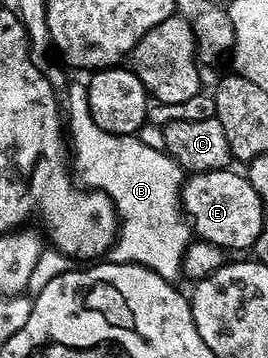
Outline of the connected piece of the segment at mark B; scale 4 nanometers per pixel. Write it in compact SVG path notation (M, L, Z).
M68 82L65 94L67 94L65 123L69 128L70 142L71 139L75 142L75 151L73 147L74 174L84 188L104 191L115 202L115 213L119 217L119 230L109 252L110 262L139 263L142 267L147 267L165 279L178 280L178 275L180 277L184 274L185 256L193 239L193 232L181 206L181 192L185 178L183 168L166 151L149 149L149 146L143 145L142 141L134 135L114 135L105 133L105 129L98 127L89 113L86 82Z

